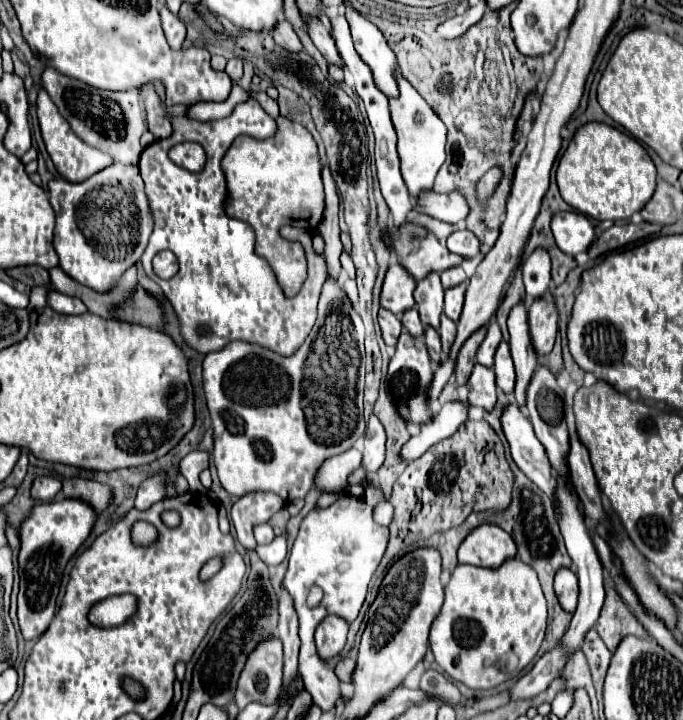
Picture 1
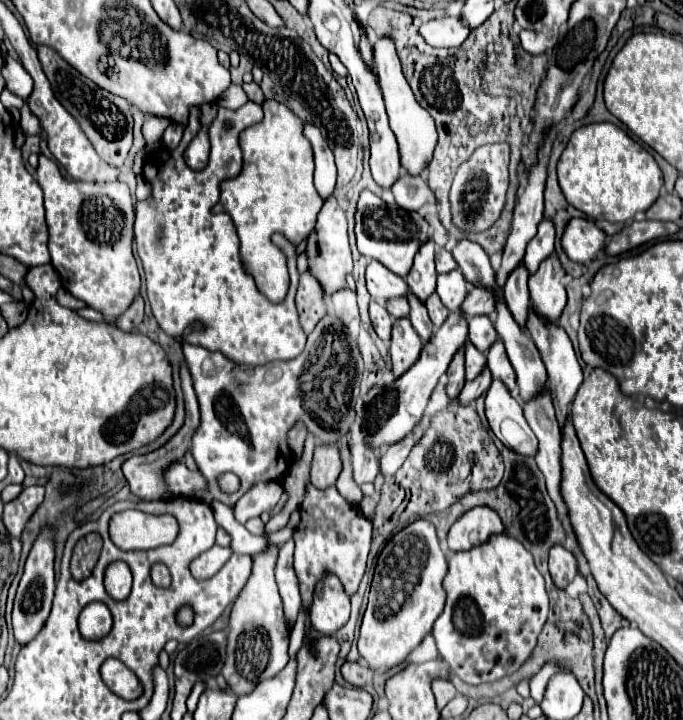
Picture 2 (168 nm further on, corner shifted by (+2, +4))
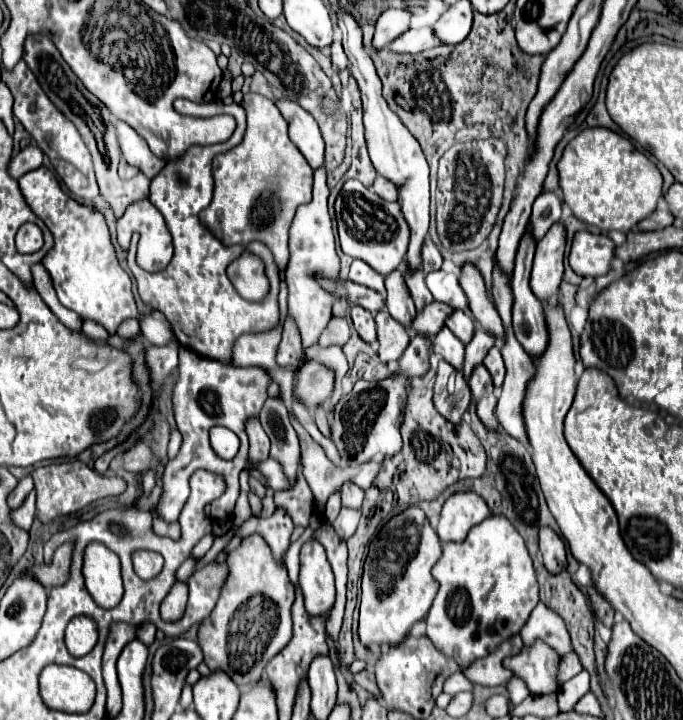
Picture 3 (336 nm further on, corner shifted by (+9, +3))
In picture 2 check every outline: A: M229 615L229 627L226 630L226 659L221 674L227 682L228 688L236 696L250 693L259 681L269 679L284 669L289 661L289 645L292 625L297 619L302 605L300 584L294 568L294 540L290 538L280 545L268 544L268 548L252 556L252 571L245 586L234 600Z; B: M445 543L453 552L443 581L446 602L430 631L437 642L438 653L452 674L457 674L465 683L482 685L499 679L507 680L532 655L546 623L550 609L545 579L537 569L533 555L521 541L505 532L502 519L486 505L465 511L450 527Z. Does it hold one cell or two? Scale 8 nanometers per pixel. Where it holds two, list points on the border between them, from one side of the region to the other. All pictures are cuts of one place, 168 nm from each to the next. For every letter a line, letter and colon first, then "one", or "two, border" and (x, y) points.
A: two, border (279, 547), (273, 573), (278, 593), (281, 597), (285, 621), (290, 627)
B: two, border (504, 532), (494, 533), (483, 543), (475, 544), (466, 550), (453, 552)

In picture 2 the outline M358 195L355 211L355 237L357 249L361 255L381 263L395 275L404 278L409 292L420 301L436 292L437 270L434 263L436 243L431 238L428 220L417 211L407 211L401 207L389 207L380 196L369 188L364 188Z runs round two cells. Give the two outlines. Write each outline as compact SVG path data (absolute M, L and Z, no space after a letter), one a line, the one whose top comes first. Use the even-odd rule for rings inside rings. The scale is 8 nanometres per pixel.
M364 188L358 195L355 211L355 237L357 249L361 255L381 263L395 275L404 278L414 263L415 255L427 240L431 238L428 220L417 211L407 211L401 207L389 207L380 196L369 188Z
M430 238L419 248L414 258L413 266L408 275L404 277L409 292L414 293L420 301L425 302L427 297L436 292L437 270L434 263L436 243Z

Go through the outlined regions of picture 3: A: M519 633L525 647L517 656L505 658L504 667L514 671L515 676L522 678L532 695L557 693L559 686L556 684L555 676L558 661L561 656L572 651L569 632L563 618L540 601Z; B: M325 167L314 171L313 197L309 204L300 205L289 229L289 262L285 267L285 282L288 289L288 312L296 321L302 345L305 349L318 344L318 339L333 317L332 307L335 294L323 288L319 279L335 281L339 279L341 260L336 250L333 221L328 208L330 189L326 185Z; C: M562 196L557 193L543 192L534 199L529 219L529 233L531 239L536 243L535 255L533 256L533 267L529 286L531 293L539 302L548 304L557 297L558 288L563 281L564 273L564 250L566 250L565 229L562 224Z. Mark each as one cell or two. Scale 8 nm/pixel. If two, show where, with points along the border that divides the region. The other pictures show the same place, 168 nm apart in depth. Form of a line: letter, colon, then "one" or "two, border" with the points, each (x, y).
A: two, border (525, 647), (531, 646), (537, 640), (540, 640), (546, 643), (559, 657)
B: one
C: two, border (561, 221), (554, 224), (537, 243)

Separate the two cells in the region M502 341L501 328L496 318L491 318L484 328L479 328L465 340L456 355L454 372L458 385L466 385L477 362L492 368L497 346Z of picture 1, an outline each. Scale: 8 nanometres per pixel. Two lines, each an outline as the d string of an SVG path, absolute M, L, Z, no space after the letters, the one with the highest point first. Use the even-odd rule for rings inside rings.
M495 317L490 319L485 328L487 328L487 336L479 346L476 359L480 365L492 368L497 346L502 341L501 328Z
M479 328L459 348L454 365L458 385L466 385L469 380L471 372L478 362L476 359L477 351L481 343L483 343L485 336L487 336L487 328Z

